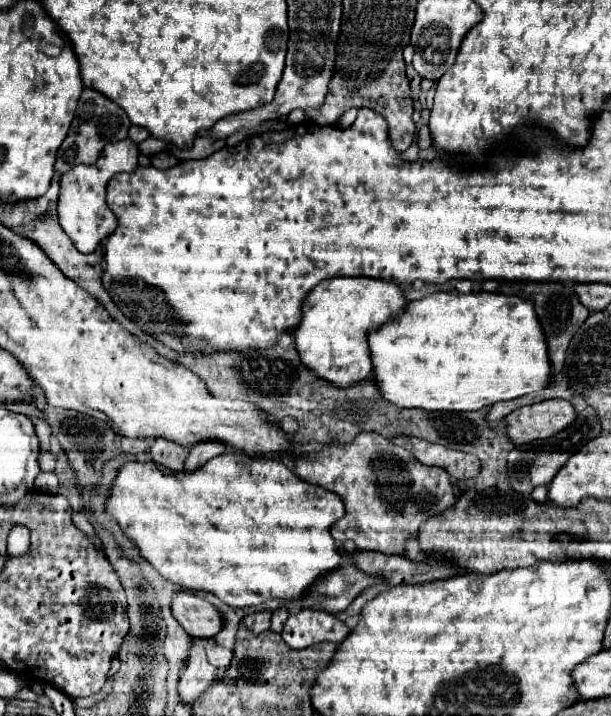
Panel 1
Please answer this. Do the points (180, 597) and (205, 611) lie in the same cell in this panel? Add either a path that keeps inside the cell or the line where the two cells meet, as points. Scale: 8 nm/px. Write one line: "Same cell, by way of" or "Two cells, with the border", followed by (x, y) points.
Same cell, by way of (204, 609)

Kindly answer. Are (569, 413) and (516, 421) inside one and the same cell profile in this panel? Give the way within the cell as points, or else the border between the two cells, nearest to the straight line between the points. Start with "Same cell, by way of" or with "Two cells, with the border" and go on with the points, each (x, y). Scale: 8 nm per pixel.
Same cell, by way of (570, 415), (559, 424), (522, 427)

